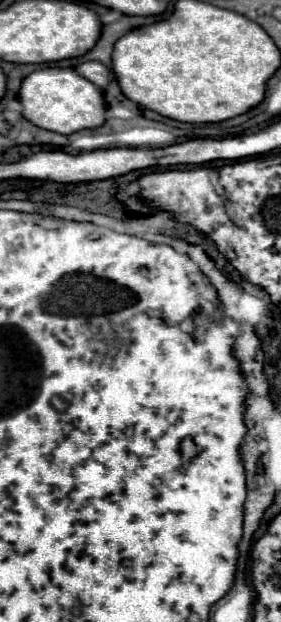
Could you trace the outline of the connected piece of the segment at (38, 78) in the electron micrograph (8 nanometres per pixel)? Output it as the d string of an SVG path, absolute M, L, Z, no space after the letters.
M43 68L35 70L23 78L19 90L19 102L23 106L23 116L51 132L73 134L83 128L97 128L105 122L105 100L101 90L95 84L89 84L71 68Z

